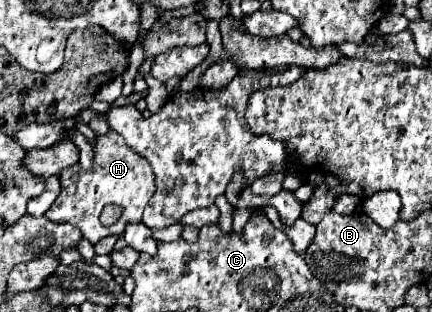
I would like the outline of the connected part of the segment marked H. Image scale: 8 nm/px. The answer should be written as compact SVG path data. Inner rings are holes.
M109 131L105 137L97 137L95 145L95 163L91 171L83 171L79 165L71 169L64 169L59 174L61 179L61 193L53 201L51 209L45 211L45 217L59 223L75 223L81 229L83 237L91 243L97 243L101 237L107 235L121 235L127 223L139 223L143 209L151 195L155 193L155 179L151 175L151 167L147 167L145 159L139 159L135 151L131 151L119 135ZM105 205L117 205L123 209L119 221L113 227L103 227L99 215Z

